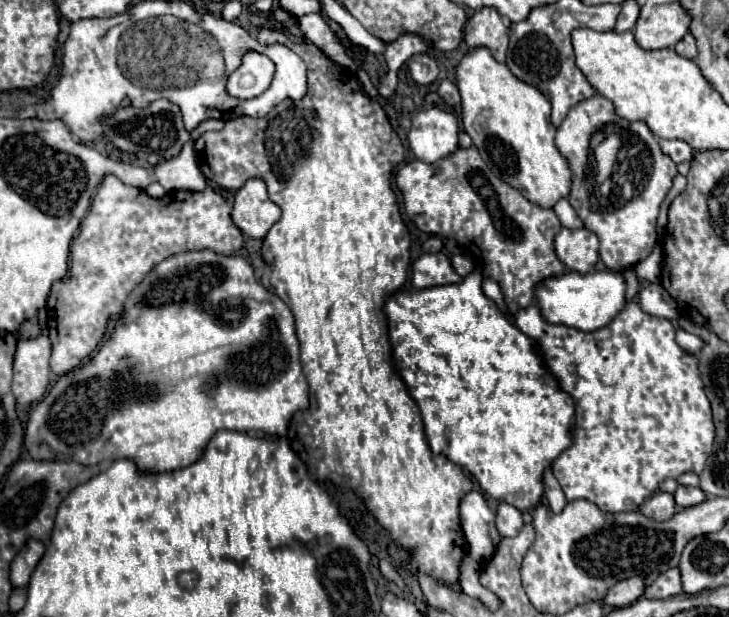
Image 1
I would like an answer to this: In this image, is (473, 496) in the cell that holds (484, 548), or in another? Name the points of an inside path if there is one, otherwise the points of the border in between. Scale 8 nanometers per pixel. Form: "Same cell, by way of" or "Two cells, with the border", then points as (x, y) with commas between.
Same cell, by way of (472, 522)

